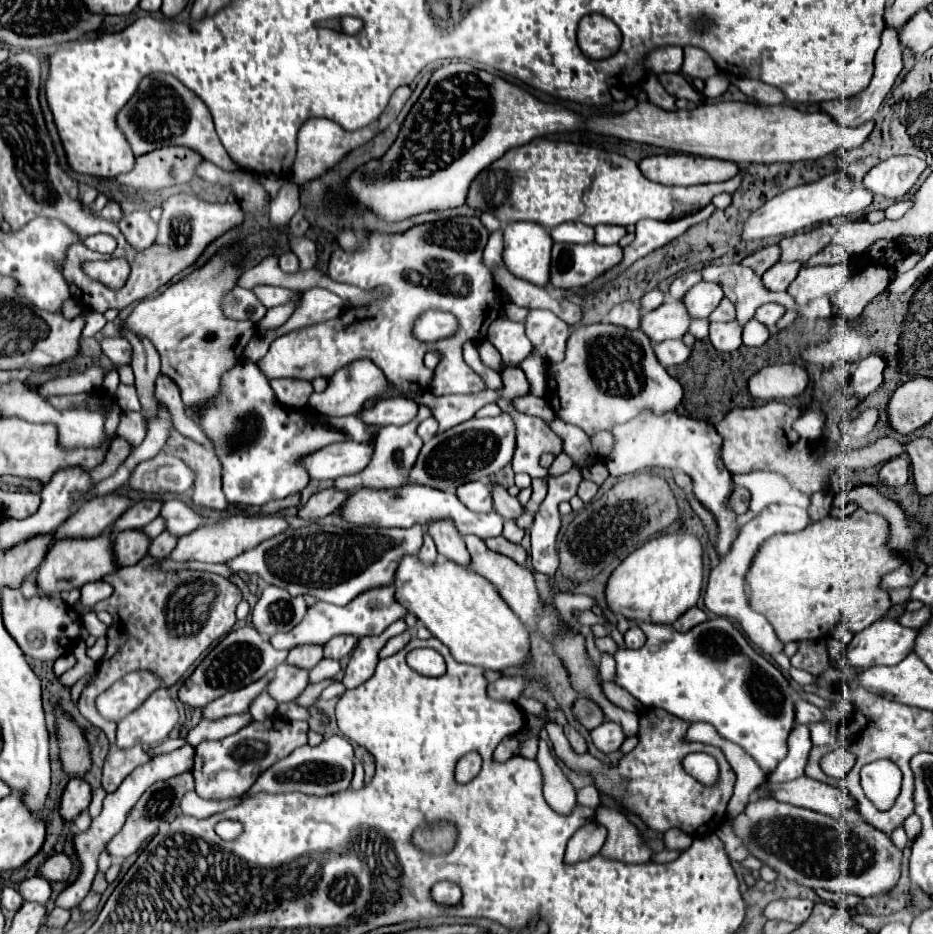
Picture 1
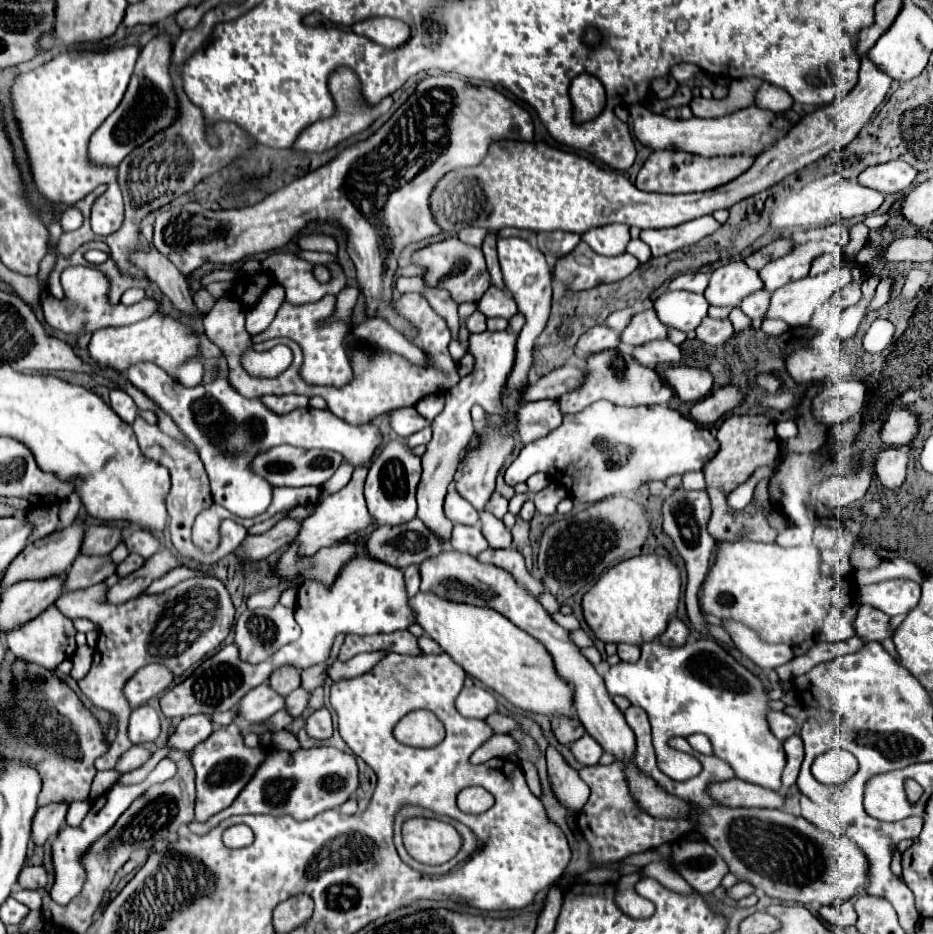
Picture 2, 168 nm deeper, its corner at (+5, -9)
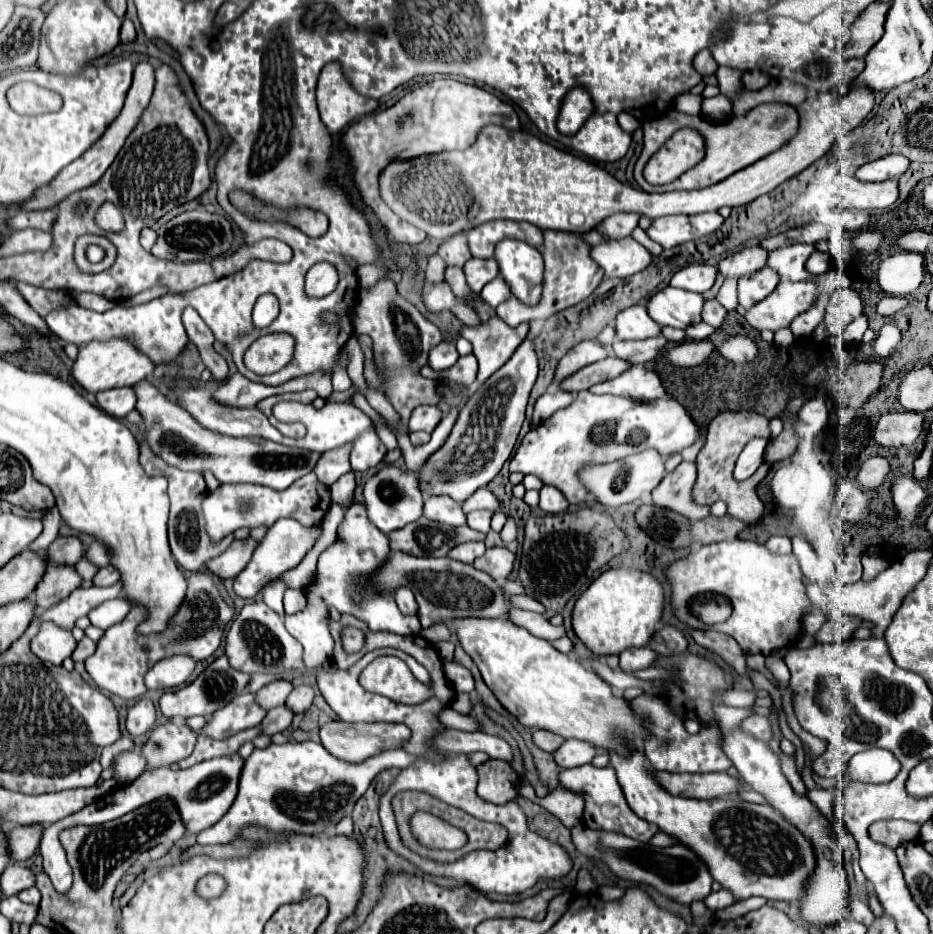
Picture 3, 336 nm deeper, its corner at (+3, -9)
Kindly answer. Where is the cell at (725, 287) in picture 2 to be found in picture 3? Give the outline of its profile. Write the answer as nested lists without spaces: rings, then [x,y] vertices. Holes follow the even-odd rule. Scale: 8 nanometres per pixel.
[[[755,245],[755,247],[731,253],[725,259],[721,259],[719,271],[725,277],[737,277],[739,279],[743,275],[749,275],[749,273],[765,267],[765,263],[767,263],[767,251],[761,249],[759,245]]]

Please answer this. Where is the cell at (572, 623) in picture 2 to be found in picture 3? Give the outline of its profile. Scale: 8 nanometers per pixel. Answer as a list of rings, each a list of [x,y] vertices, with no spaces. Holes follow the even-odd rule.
[[[510,595],[508,596],[510,603],[513,607],[522,610],[533,611],[536,613],[545,613],[545,608],[542,603],[533,599],[533,597],[528,595]]]

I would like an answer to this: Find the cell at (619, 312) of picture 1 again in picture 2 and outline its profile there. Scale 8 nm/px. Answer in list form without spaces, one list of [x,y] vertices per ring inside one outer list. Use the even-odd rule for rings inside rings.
[[[605,323],[603,325],[595,325],[591,327],[577,343],[577,351],[575,351],[575,357],[577,359],[583,359],[591,353],[599,353],[603,349],[615,349],[621,341],[621,335],[617,331],[613,331],[611,327],[607,327]]]

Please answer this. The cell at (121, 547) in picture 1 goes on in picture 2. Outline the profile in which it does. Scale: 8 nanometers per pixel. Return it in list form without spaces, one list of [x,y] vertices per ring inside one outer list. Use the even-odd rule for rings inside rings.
[[[79,555],[75,563],[71,565],[69,571],[65,571],[65,589],[75,591],[75,589],[85,589],[97,583],[103,583],[109,575],[115,575],[115,563],[111,555]]]

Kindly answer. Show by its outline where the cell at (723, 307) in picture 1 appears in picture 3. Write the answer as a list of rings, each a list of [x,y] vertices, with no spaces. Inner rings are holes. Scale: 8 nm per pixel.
[[[727,277],[717,293],[717,301],[727,309],[733,311],[737,307],[737,279],[735,277]]]

